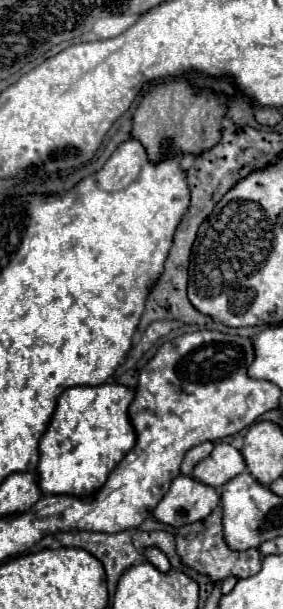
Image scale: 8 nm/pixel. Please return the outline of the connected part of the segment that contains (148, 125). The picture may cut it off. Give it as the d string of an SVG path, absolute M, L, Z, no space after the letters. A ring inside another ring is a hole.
M170 80L162 84L150 86L150 90L142 96L134 120L132 120L132 136L142 142L152 162L160 160L160 140L170 138L176 148L184 154L188 152L204 152L210 150L216 142L220 142L222 120L228 110L228 96L222 92L214 92L210 88L194 88L188 80Z

